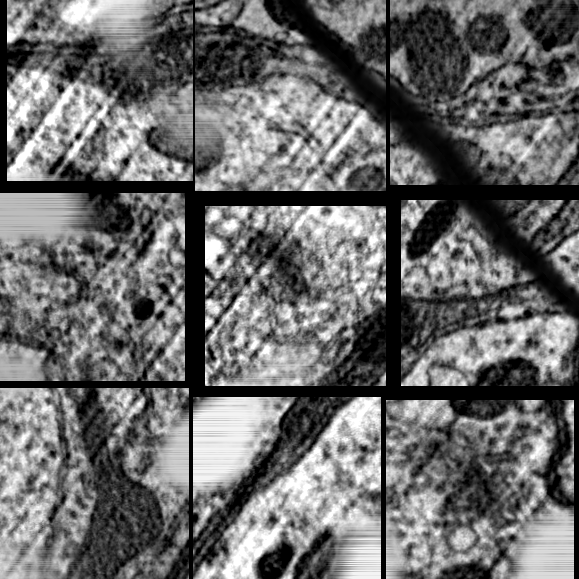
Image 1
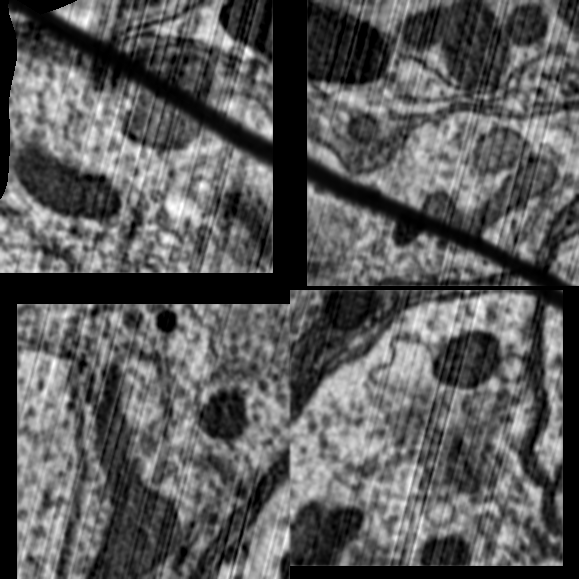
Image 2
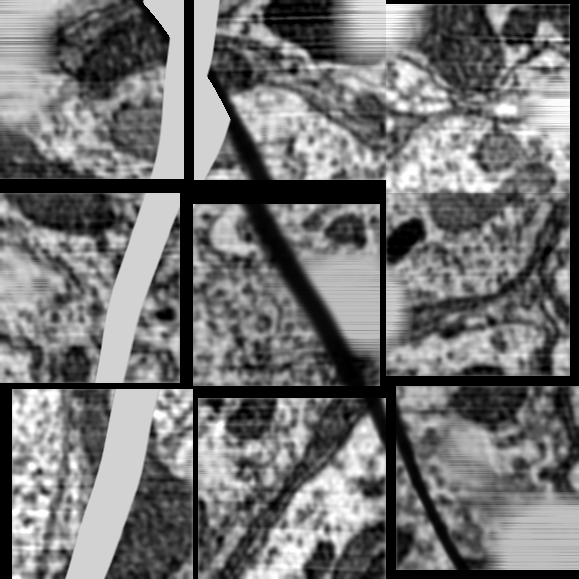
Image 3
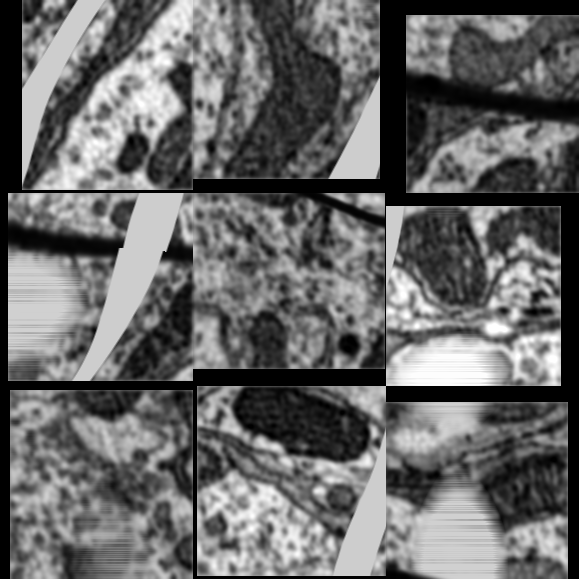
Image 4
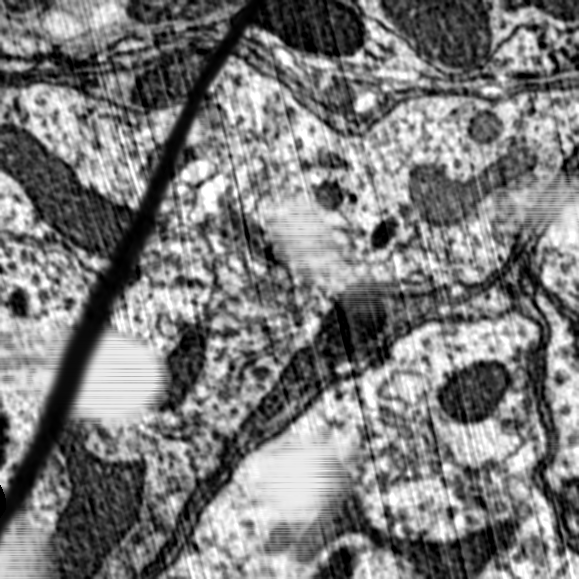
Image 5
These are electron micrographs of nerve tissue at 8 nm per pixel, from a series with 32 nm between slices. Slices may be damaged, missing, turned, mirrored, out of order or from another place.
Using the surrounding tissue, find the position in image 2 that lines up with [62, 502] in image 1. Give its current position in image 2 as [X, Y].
[78, 516]

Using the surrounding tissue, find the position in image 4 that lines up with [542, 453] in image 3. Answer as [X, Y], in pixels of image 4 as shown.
[160, 443]

